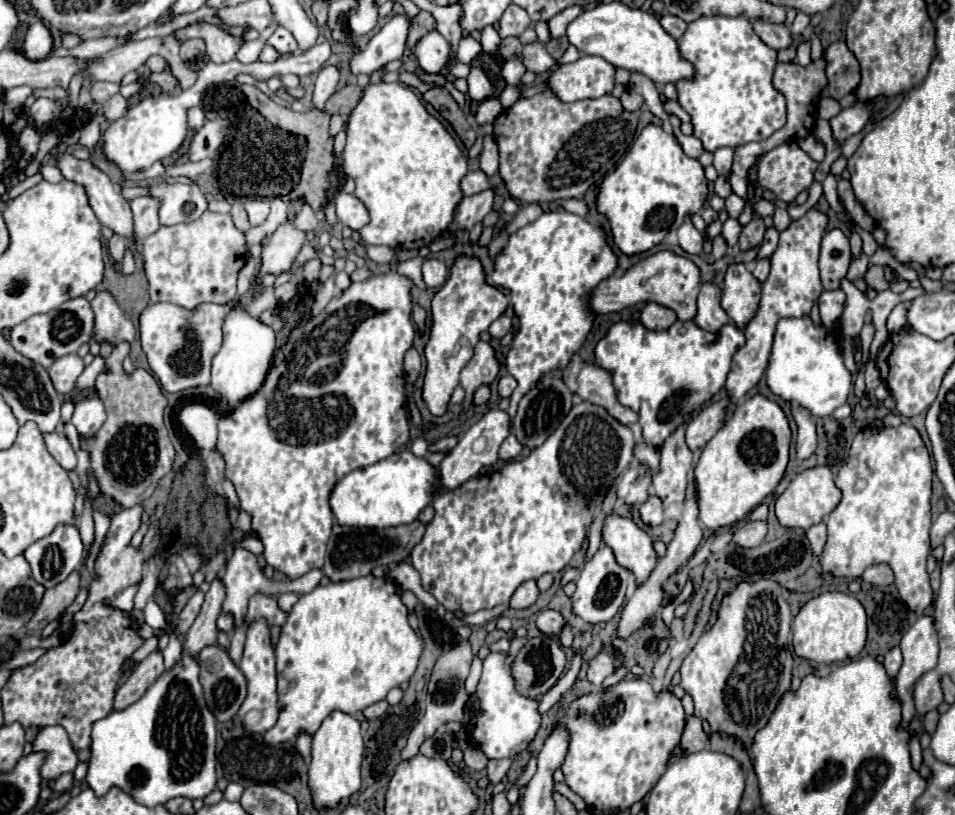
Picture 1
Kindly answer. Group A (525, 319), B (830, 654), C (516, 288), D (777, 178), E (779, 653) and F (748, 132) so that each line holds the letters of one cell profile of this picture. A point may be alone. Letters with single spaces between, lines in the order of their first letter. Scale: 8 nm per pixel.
A C
B
D
E
F

